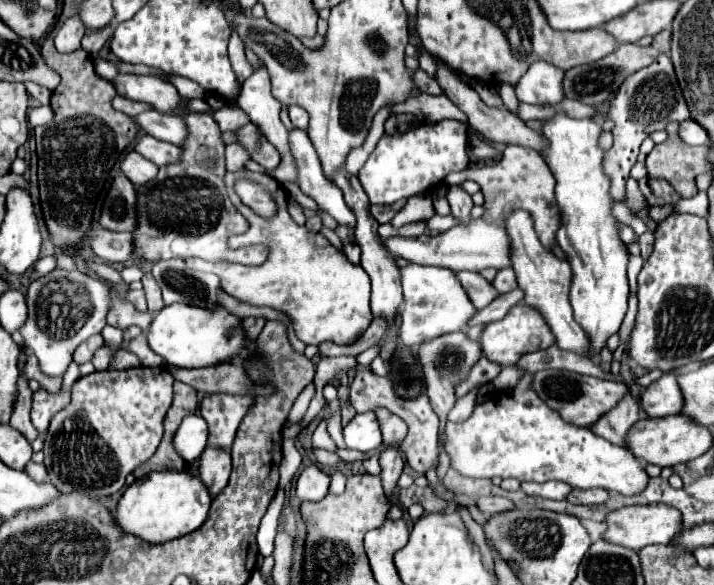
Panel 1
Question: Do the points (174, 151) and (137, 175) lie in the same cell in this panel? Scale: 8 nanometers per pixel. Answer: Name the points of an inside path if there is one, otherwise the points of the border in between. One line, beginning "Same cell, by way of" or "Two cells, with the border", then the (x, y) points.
Two cells, with the border (133, 150), (141, 154), (143, 158), (150, 160), (151, 162), (153, 162), (153, 164), (156, 164), (159, 167)

